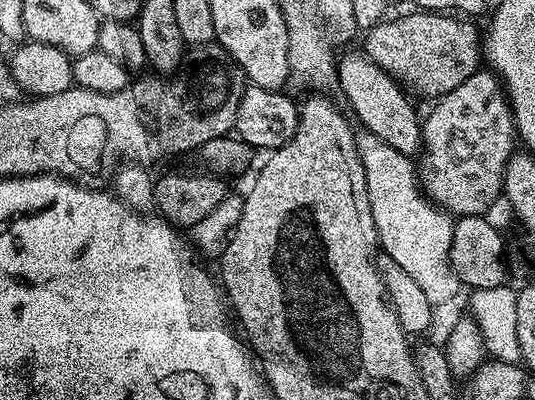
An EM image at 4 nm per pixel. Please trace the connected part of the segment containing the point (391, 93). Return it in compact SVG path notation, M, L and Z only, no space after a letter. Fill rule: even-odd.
M365 51L346 53L337 58L338 83L337 88L342 89L346 101L350 104L349 112L356 118L357 124L367 133L372 133L384 139L390 147L407 155L414 155L422 147L422 121L420 113L414 110L409 101L407 90L399 85L393 77L378 66Z

